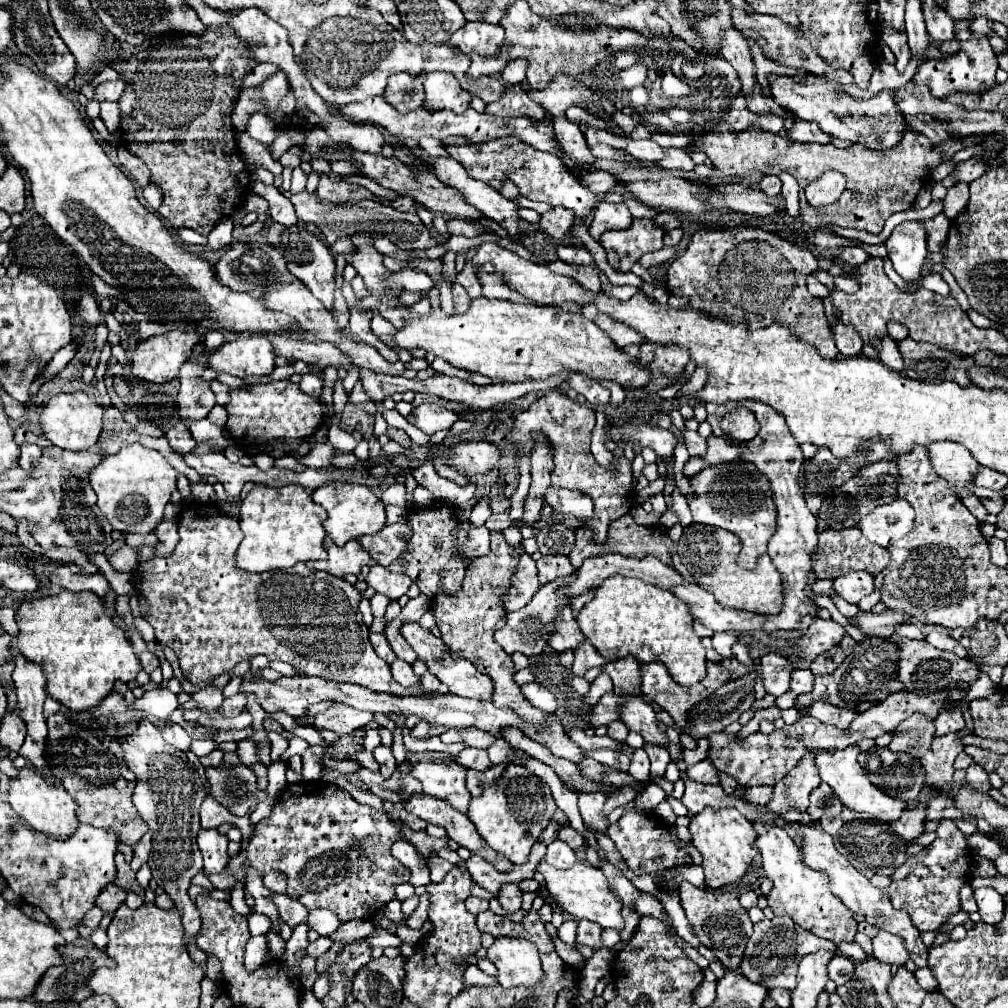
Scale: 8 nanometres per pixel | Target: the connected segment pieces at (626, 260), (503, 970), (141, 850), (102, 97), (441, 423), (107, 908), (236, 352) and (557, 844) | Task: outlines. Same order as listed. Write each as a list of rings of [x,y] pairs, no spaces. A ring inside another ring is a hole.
[[[634,219],[628,229],[606,231],[600,237],[600,245],[618,255],[618,271],[628,273],[632,265],[650,251],[662,249],[664,231],[654,225],[652,219]]]
[[[496,939],[488,949],[488,959],[496,965],[496,977],[506,989],[520,985],[538,985],[544,979],[538,949],[534,949],[534,943],[526,939]]]
[[[150,831],[138,841],[138,845],[136,845],[136,849],[134,849],[134,859],[132,859],[130,867],[132,867],[134,871],[138,871],[138,869],[148,861],[148,853],[150,853]]]
[[[122,79],[100,83],[96,87],[96,101],[118,101],[122,97],[124,89],[126,89],[126,83]]]
[[[420,405],[412,411],[412,415],[408,415],[408,423],[416,425],[418,429],[422,429],[428,435],[432,435],[440,429],[450,429],[456,419],[460,419],[458,413],[448,411],[440,405]]]
[[[110,883],[110,885],[106,885],[106,889],[96,897],[96,905],[98,905],[104,913],[112,915],[112,913],[118,909],[118,905],[124,903],[124,899],[126,899],[126,891],[122,891],[122,889],[116,887],[114,883]]]
[[[228,333],[224,345],[208,357],[208,365],[220,373],[236,377],[244,375],[270,375],[274,371],[276,353],[268,337],[246,337]]]
[[[556,839],[554,843],[548,845],[548,853],[546,853],[544,861],[558,869],[570,869],[576,863],[576,853],[568,845],[564,845],[564,841]]]

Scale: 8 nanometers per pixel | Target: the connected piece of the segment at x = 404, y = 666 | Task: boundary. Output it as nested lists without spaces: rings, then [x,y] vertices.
[[[396,659],[392,665],[392,675],[394,675],[394,679],[402,685],[402,687],[412,687],[412,685],[420,685],[420,681],[418,681],[418,677],[414,675],[414,671],[412,671],[412,665],[408,665],[406,661],[402,661],[402,659]]]

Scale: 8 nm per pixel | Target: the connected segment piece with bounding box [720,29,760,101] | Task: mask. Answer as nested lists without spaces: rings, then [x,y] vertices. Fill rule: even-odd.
[[[728,29],[724,33],[724,39],[720,43],[720,53],[722,57],[736,69],[738,79],[742,83],[742,93],[744,97],[750,101],[752,99],[752,91],[758,85],[758,79],[754,75],[754,61],[752,61],[752,53],[748,47],[748,41],[742,41],[742,35],[736,29]]]

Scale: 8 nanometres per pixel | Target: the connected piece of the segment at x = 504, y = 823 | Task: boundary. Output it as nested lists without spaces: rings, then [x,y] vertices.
[[[510,763],[502,777],[494,781],[494,785],[486,787],[480,797],[470,801],[468,819],[474,823],[478,835],[486,839],[494,851],[502,853],[512,863],[526,863],[530,847],[538,841],[540,833],[550,823],[554,809],[556,803],[552,799],[550,787],[540,777],[530,775],[526,767]]]

